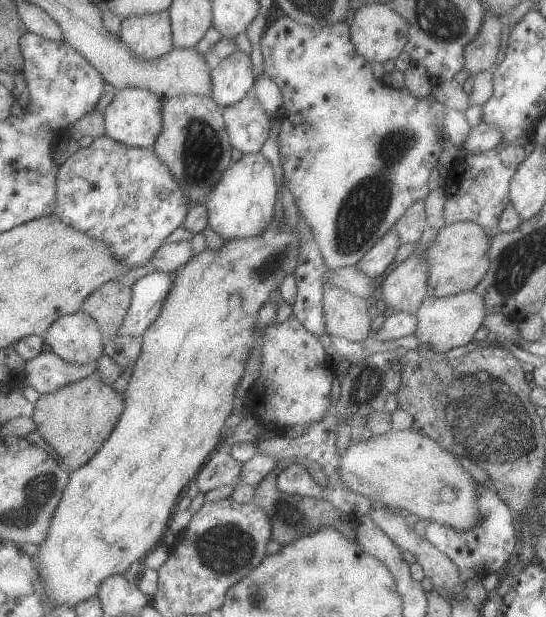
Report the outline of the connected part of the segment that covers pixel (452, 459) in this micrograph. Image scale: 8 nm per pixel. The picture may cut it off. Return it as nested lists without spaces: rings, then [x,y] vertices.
[[[391,430],[385,435],[373,435],[371,438],[350,443],[350,446],[341,453],[341,477],[343,477],[343,485],[347,485],[349,489],[353,489],[355,493],[366,495],[368,498],[373,499],[375,504],[385,505],[389,508],[407,509],[411,514],[418,516],[421,520],[431,519],[431,521],[437,521],[437,523],[443,523],[443,525],[451,525],[451,527],[457,527],[457,529],[473,529],[479,525],[479,521],[483,519],[483,512],[479,507],[479,485],[480,483],[473,477],[470,471],[467,471],[466,466],[456,453],[452,450],[448,450],[437,439],[429,437],[427,434],[420,432],[419,430]]]

